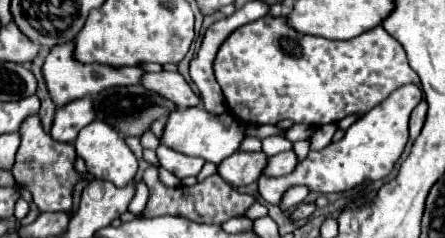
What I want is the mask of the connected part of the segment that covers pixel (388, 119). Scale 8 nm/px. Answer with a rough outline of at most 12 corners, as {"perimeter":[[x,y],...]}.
{"perimeter":[[406,84],[292,174],[262,176],[280,204],[292,186],[352,190],[384,180],[408,142],[422,90]]}

